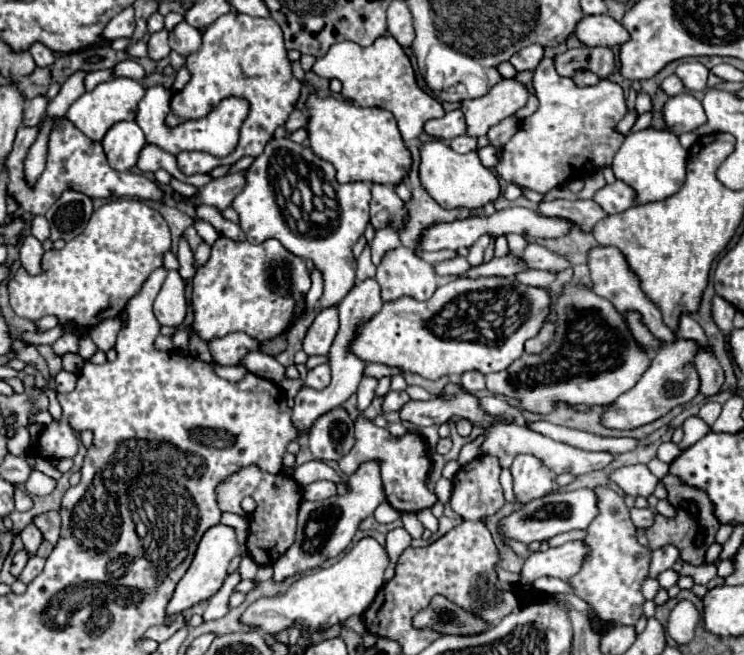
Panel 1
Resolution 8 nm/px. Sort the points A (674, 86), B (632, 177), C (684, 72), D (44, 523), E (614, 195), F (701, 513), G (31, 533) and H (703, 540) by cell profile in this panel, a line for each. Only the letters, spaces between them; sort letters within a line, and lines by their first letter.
A
B
C
D
E
F H
G

